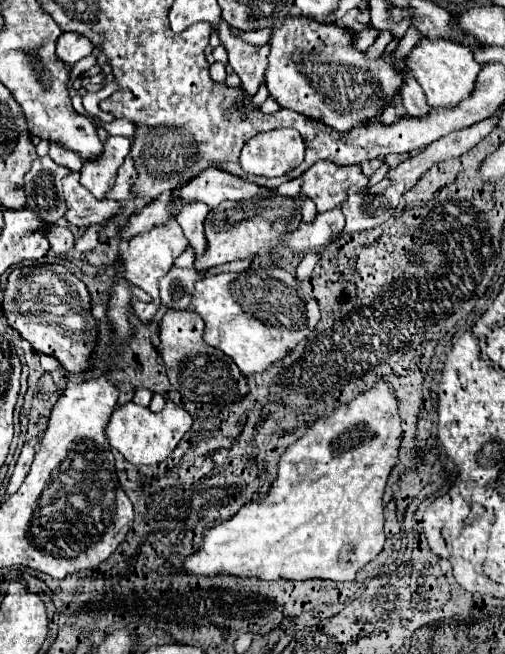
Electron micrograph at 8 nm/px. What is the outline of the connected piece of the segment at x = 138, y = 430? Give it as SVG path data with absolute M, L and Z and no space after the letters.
M171 400L165 402L165 408L161 412L151 412L149 408L137 406L135 402L127 402L113 410L105 432L111 448L121 452L127 462L141 466L141 464L163 462L175 450L175 446L191 428L191 424L193 424L191 414Z

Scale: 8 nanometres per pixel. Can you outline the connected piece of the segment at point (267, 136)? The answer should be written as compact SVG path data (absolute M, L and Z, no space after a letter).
M271 130L253 136L241 152L245 174L275 178L297 168L305 157L305 144L295 130Z

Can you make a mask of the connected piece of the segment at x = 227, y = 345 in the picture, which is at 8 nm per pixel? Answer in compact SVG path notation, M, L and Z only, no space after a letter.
M255 268L253 276L251 272L241 272L241 274L219 274L211 278L201 278L195 282L195 290L191 294L191 308L205 322L203 340L209 346L227 354L245 376L263 372L269 364L283 358L287 350L291 350L299 340L303 340L311 332L311 328L321 320L317 302L303 294L293 274L279 268Z

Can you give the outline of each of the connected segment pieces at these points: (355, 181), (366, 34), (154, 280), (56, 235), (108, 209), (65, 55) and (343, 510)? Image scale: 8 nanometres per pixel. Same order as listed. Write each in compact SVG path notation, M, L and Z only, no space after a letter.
M313 164L303 172L301 196L313 198L319 212L337 208L345 200L349 186L367 186L369 178L363 176L361 166L337 166L337 164Z
M369 28L369 30L363 30L363 32L357 32L355 34L355 38L353 38L353 42L351 42L351 46L355 48L355 50L359 50L359 52L363 52L367 46L371 46L373 42L375 42L375 28Z
M169 220L167 224L155 226L155 228L153 228L151 232L147 232L147 234L135 236L135 238L131 240L131 244L127 244L125 248L121 248L123 276L125 276L131 284L143 288L143 290L151 296L149 302L137 302L137 300L133 302L133 312L135 312L143 322L149 322L149 320L153 318L153 314L157 312L157 308L159 308L159 278L163 278L163 276L169 272L169 268L173 266L175 258L185 252L187 244L189 244L189 242L187 242L187 238L183 236L183 230L179 228L177 220Z
M49 224L47 226L47 240L49 240L49 250L55 254L69 254L69 250L73 248L73 234L69 228L59 226L59 224Z
M69 172L63 180L63 198L67 204L65 218L69 224L79 228L89 228L93 224L109 220L119 212L119 204L115 200L95 200L87 188L79 184L79 172Z
M65 32L63 36L59 36L57 40L57 56L67 64L73 66L77 64L81 58L89 56L93 52L93 46L87 38L73 34L73 32Z
M389 384L371 388L345 406L339 406L329 418L317 420L303 438L291 444L279 460L279 474L269 496L259 502L247 502L231 520L205 532L201 548L187 556L183 568L191 574L217 576L257 576L263 580L323 578L353 580L355 572L371 562L385 542L383 534L383 490L391 468L397 462L401 442L401 420L397 416L395 394Z

